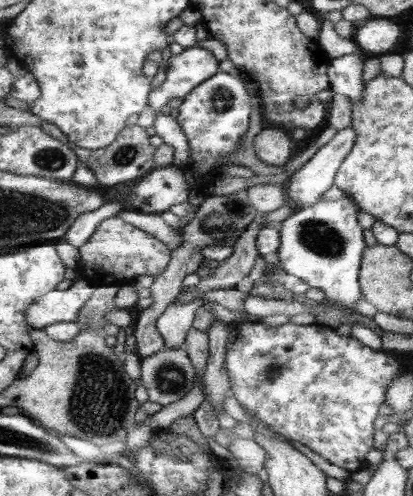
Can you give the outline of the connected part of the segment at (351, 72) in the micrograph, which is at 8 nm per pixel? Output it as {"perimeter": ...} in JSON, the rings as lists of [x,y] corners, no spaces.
{"perimeter":[[[358,53],[347,54],[332,59],[329,76],[332,84],[331,90],[335,93],[347,95],[352,102],[362,100],[365,84],[362,79],[362,64]]]}

